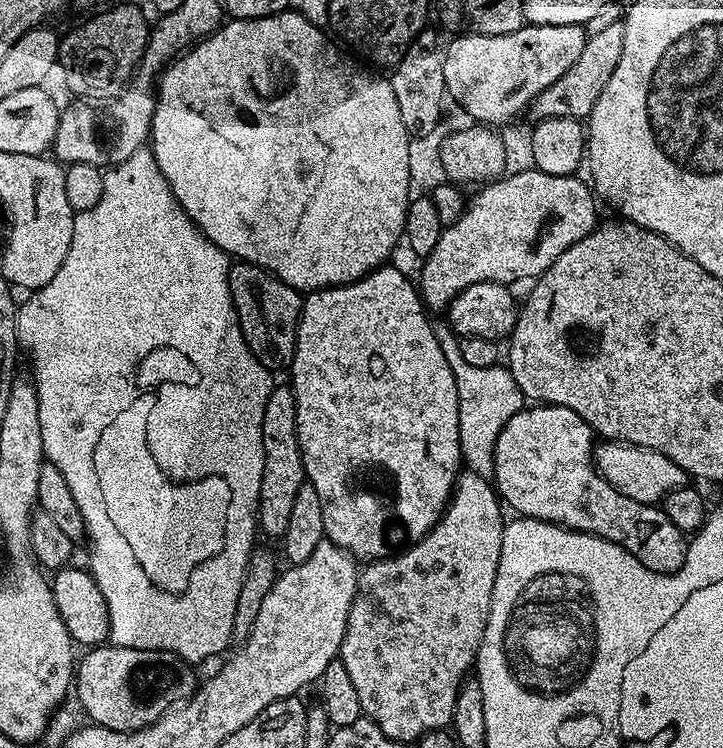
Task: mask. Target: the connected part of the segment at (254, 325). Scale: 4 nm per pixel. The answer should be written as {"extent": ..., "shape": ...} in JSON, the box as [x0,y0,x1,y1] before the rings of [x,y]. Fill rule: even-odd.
{"extent":[228,262,304,370],"shape":[[[243,262],[233,263],[229,267],[228,285],[240,329],[246,338],[246,346],[250,346],[254,358],[258,358],[258,362],[262,362],[262,366],[269,370],[287,369],[296,349],[296,331],[304,305],[301,293],[282,282],[273,272],[268,272],[257,264]]]}

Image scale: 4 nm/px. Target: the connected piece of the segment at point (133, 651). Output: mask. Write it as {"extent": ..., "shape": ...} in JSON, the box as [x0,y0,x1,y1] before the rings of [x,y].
{"extent":[74,642,198,732],"shape":[[[108,642],[103,646],[92,646],[87,649],[84,657],[79,657],[74,668],[74,696],[80,699],[84,712],[91,723],[100,724],[104,728],[119,732],[137,732],[160,719],[165,712],[196,691],[198,679],[193,665],[183,660],[178,654],[166,650],[138,650],[137,648],[120,648],[117,644]]]}

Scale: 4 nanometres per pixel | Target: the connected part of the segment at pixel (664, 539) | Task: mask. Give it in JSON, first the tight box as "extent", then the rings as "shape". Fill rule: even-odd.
{"extent":[490,402,688,572],"shape":[[[540,402],[535,406],[523,407],[503,426],[494,446],[493,472],[490,476],[501,501],[507,507],[509,504],[516,511],[513,513],[521,517],[545,520],[575,532],[606,538],[634,554],[634,558],[638,558],[638,562],[642,562],[642,566],[651,572],[678,572],[686,562],[688,553],[685,533],[680,532],[670,518],[666,518],[663,507],[634,502],[634,498],[626,498],[626,494],[610,486],[610,482],[606,482],[606,478],[596,470],[592,440],[592,427],[566,406]]]}

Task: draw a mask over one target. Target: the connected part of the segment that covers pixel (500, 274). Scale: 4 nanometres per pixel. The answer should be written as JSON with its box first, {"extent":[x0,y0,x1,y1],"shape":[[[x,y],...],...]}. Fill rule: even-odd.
{"extent":[418,170,597,309],"shape":[[[529,170],[529,172],[516,172],[505,174],[495,182],[488,182],[476,197],[469,199],[466,211],[444,229],[438,238],[438,246],[428,256],[423,257],[424,269],[418,279],[420,299],[429,309],[447,309],[466,286],[474,286],[483,280],[493,280],[499,284],[515,285],[515,280],[531,281],[552,265],[558,254],[566,254],[574,242],[582,242],[586,234],[596,229],[597,197],[587,183],[580,181],[579,175],[555,176],[545,172]]]}

